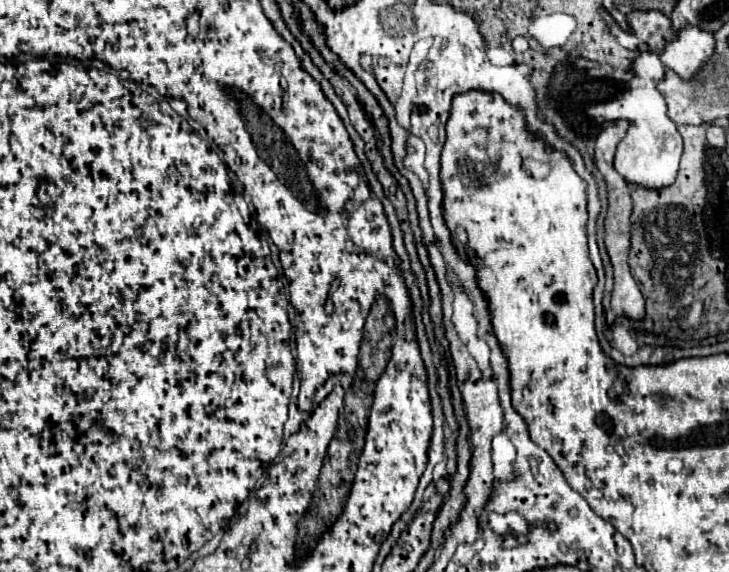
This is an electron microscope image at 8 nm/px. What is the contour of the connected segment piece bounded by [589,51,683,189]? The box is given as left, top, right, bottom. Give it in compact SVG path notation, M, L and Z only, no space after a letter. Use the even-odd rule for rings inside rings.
M653 51L641 53L633 63L633 71L635 77L629 81L627 91L621 93L617 101L609 101L609 105L595 105L593 109L589 109L589 117L593 117L597 123L629 119L631 127L617 145L615 169L629 183L639 183L649 189L661 189L665 185L671 185L677 177L679 159L683 153L683 141L677 131L677 125L667 117L665 97L657 89L657 83L665 77L665 67L659 55Z

